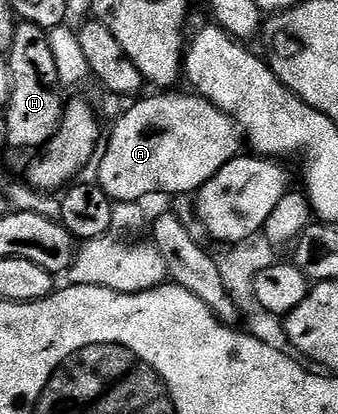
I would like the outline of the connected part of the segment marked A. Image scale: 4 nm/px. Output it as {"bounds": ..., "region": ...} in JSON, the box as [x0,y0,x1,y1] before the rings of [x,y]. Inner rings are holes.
{"bounds":[95,93,243,205],"region":[[[153,93],[150,99],[141,97],[134,107],[129,107],[117,119],[113,132],[108,132],[103,154],[96,164],[97,176],[95,182],[107,193],[107,197],[121,205],[133,205],[137,199],[145,199],[148,195],[185,195],[196,193],[199,188],[223,165],[238,158],[243,147],[243,135],[236,123],[222,113],[218,107],[211,105],[206,99],[196,93],[189,95],[173,95],[177,93]]]}

